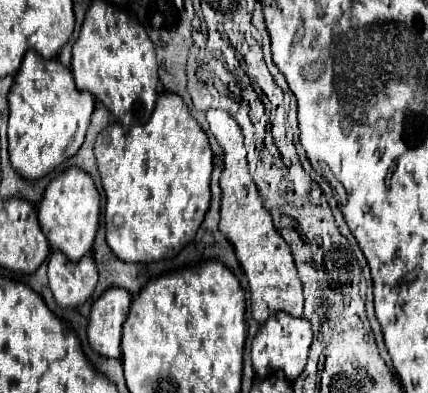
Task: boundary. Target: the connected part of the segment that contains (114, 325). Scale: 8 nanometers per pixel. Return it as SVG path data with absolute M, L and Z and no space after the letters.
M110 288L92 304L88 320L88 342L98 354L120 358L120 334L130 310L130 302L132 296L128 290Z

